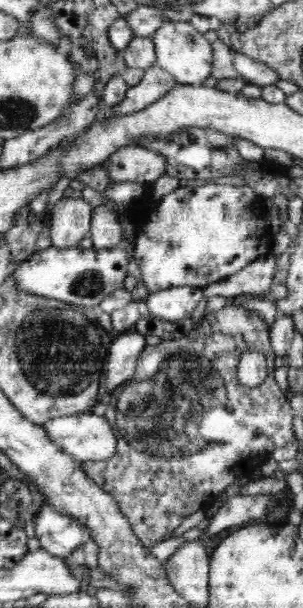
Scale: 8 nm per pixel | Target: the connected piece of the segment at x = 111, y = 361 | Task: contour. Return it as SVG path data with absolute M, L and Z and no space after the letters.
M131 330L114 338L109 348L106 362L106 393L101 402L108 405L110 394L123 382L134 379L136 362L140 360L141 352L146 346L146 336Z

